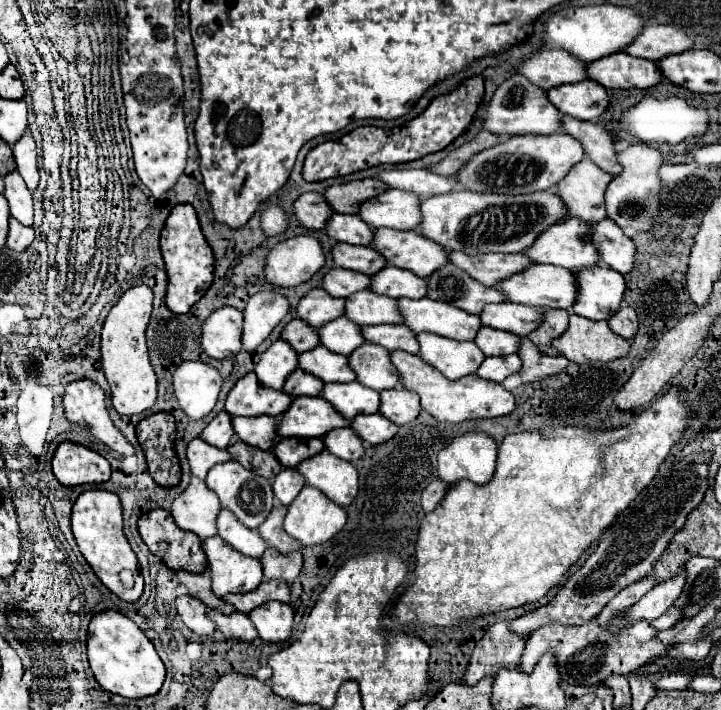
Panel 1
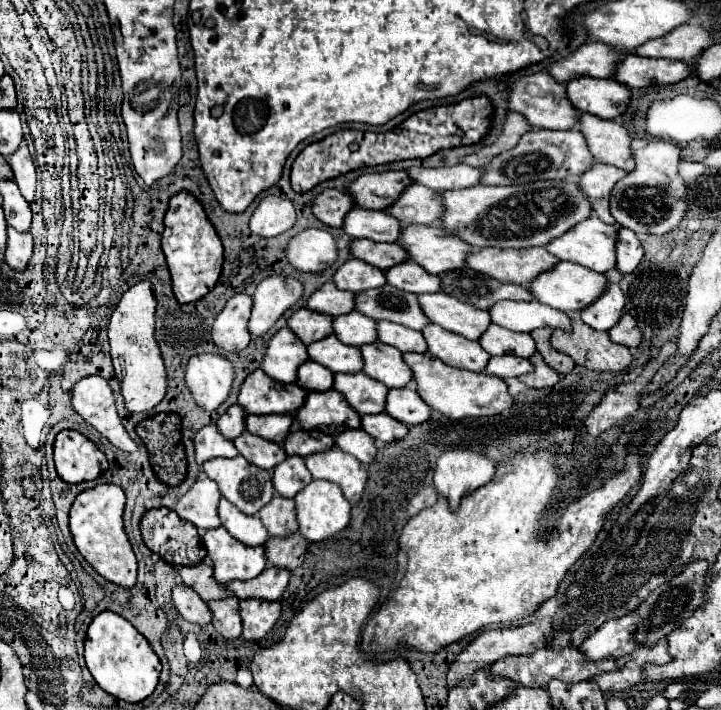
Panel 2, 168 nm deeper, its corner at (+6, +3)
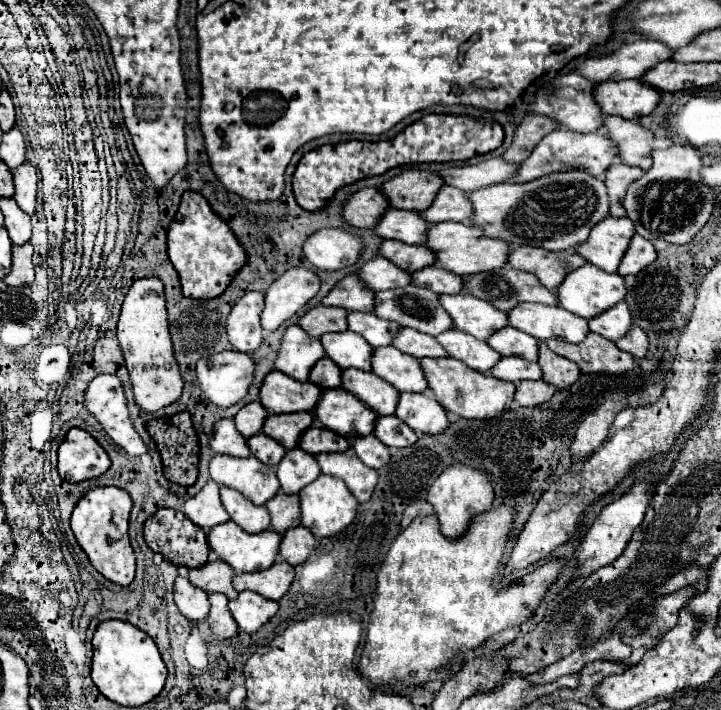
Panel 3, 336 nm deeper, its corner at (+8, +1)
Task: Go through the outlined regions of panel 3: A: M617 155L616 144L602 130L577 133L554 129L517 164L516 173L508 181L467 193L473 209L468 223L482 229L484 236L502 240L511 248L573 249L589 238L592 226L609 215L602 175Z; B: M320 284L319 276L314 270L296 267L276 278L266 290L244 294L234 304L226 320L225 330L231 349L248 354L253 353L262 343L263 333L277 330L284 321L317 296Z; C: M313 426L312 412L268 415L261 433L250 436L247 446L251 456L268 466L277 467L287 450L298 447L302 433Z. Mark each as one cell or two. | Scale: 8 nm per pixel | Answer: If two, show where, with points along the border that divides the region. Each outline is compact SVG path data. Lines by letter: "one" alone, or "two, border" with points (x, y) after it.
A: two, border (601, 177), (581, 169), (574, 169), (571, 171), (548, 173), (529, 181), (507, 181)
B: two, border (263, 291), (263, 308), (259, 315), (259, 324), (264, 331)
C: two, border (261, 433), (263, 432), (275, 439), (286, 450)

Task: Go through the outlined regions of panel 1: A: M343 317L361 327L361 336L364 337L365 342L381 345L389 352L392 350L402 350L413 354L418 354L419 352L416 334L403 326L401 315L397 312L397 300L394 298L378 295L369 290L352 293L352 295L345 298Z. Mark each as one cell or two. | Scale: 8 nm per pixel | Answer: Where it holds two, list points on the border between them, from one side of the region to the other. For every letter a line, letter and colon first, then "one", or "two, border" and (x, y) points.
A: two, border (401, 323), (380, 323), (363, 325), (361, 327)

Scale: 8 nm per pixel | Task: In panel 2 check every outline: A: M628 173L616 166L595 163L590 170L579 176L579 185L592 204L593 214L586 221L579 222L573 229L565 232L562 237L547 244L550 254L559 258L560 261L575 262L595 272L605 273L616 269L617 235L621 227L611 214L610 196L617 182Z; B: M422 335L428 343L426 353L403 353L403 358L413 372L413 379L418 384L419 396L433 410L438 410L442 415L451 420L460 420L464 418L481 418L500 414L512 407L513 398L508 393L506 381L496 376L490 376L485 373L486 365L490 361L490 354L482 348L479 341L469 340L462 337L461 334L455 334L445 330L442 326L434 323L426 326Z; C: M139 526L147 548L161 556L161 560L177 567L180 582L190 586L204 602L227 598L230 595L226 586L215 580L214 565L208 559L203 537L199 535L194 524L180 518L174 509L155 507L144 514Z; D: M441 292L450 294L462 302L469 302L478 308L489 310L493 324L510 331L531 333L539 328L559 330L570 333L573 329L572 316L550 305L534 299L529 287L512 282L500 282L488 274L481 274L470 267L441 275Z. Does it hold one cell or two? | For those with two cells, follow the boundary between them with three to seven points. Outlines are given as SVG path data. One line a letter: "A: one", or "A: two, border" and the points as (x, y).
A: two, border (593, 213), (607, 223), (615, 223)
B: two, border (427, 351), (454, 367), (470, 369), (472, 371), (484, 371)
C: two, border (207, 558), (202, 559), (198, 563), (181, 565), (178, 568)
D: two, border (534, 300), (501, 299), (488, 309)

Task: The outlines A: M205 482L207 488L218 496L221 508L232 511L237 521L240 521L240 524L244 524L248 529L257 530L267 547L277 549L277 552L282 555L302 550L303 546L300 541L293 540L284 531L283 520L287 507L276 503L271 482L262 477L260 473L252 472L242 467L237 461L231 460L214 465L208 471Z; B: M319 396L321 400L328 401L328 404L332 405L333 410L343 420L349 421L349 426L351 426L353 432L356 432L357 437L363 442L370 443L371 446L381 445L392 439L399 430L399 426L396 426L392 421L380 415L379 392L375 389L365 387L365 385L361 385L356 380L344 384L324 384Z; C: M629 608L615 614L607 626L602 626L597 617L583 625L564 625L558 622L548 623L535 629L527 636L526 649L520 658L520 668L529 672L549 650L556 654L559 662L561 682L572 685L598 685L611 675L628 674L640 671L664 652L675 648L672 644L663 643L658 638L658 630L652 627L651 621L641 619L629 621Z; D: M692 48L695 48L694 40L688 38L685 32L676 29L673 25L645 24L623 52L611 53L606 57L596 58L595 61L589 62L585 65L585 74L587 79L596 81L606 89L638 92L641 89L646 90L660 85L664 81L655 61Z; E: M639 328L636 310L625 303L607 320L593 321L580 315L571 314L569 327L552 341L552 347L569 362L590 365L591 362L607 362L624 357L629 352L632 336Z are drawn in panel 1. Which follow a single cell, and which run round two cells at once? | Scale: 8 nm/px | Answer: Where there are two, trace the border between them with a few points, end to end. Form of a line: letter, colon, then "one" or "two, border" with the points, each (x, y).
A: two, border (276, 503), (267, 516), (257, 529)
B: two, border (378, 412), (357, 413), (350, 422)
C: one
D: two, border (623, 52), (636, 57), (647, 58), (654, 62)
E: two, border (607, 320), (607, 324), (613, 332), (628, 340)

